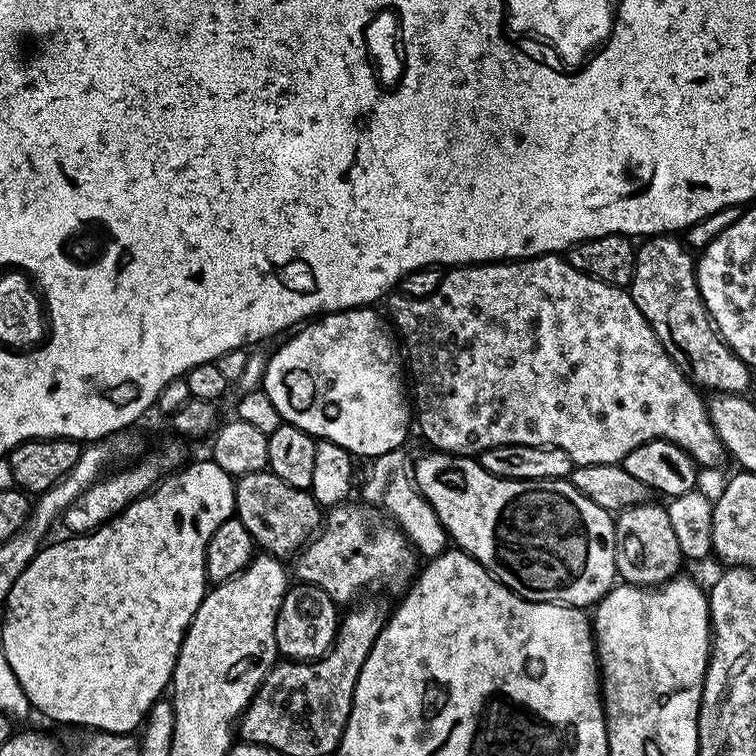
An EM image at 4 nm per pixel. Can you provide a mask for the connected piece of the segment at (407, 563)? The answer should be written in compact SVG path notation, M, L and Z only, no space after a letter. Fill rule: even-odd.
M352 503L329 507L320 531L300 549L294 560L295 579L301 584L313 584L326 590L340 606L351 605L357 599L355 596L371 584L407 589L418 572L417 549L396 524L385 519L381 510L370 504Z

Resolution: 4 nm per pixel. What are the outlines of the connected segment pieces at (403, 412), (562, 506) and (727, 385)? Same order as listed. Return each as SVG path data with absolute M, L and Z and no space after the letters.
M372 306L347 308L345 312L330 312L305 323L287 337L289 340L276 353L268 356L262 381L262 390L278 406L283 423L298 426L317 440L334 442L356 458L375 458L399 449L408 436L408 423L411 425L414 420L401 345L376 310Z
M428 450L425 456L420 456L416 460L416 474L414 481L417 490L424 496L426 502L433 507L435 514L441 520L441 525L447 529L451 543L459 551L468 553L487 572L492 573L496 579L505 584L512 592L518 593L527 600L536 600L539 604L568 604L571 608L587 609L589 606L599 604L600 599L617 583L616 574L616 521L613 513L602 510L602 506L597 506L586 498L573 486L571 479L562 480L503 480L494 474L490 474L479 462L479 459L470 456L457 456L450 452L439 450Z
M661 234L648 239L636 249L636 269L630 285L630 291L638 310L650 322L658 342L670 354L670 358L679 368L683 368L688 379L701 389L709 388L712 394L744 394L752 384L753 369L738 354L728 349L720 333L716 331L712 315L706 310L706 306L700 297L700 291L696 285L696 260L683 239L672 234Z

